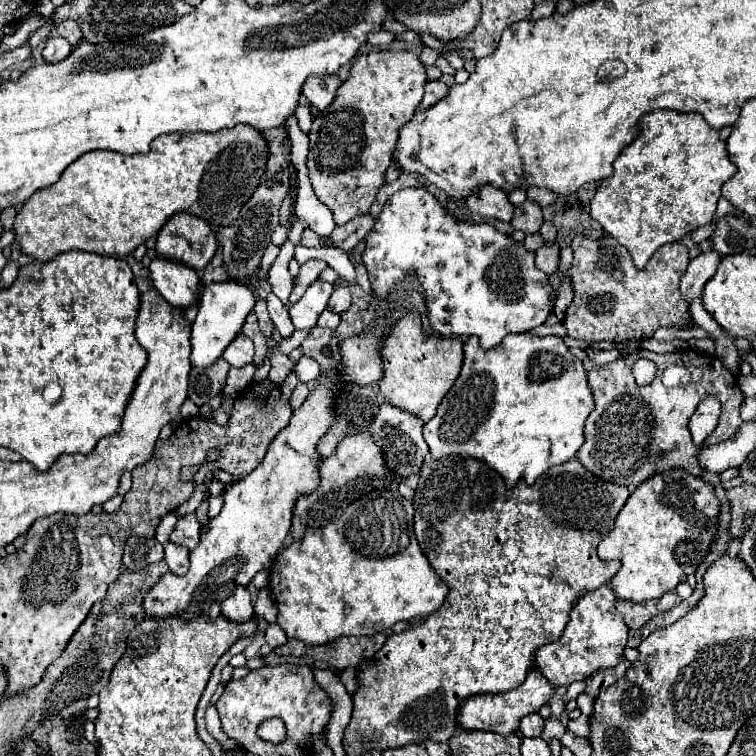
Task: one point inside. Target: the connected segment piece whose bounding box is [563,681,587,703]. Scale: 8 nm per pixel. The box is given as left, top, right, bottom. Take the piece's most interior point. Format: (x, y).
(577, 688)

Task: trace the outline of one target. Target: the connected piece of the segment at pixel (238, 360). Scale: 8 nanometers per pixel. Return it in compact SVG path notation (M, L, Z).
M239 333L235 341L223 351L223 359L233 367L249 365L253 361L253 341L245 333Z

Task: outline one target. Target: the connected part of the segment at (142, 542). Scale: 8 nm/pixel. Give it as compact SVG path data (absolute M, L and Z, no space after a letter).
M129 537L125 541L125 553L123 553L123 565L125 569L145 569L151 563L157 563L163 559L163 547L157 539L147 537Z

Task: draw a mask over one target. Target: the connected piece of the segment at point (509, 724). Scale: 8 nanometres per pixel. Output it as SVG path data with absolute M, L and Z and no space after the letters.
M529 671L525 681L517 689L511 689L507 693L489 693L489 695L469 697L469 701L459 705L457 725L467 731L491 731L499 735L511 735L519 731L519 721L529 713L537 713L541 705L547 703L547 699L553 693L555 693L555 687L551 687L547 679L543 679L537 671Z

